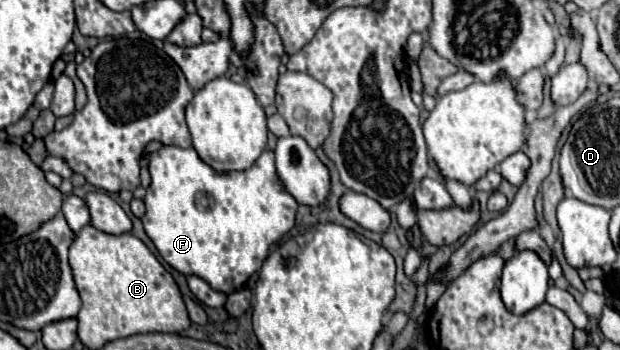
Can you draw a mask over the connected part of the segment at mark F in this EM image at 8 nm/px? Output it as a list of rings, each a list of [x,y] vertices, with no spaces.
[[[165,145],[151,155],[149,161],[151,185],[145,195],[143,227],[159,255],[175,271],[183,275],[195,275],[207,281],[215,291],[231,295],[243,289],[253,273],[259,271],[269,247],[277,243],[293,225],[297,213],[297,201],[289,195],[275,171],[273,151],[263,151],[261,157],[245,171],[217,173],[199,159],[193,147],[181,149]]]

